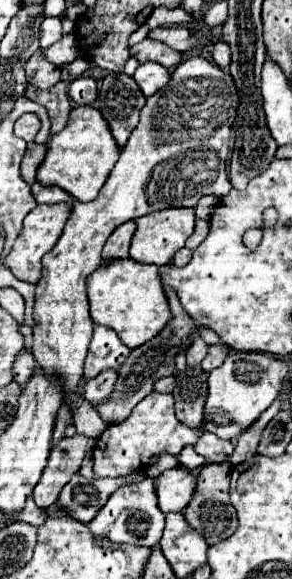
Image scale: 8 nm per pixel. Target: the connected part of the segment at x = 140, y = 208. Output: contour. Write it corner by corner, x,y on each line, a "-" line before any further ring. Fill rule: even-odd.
194,55
194,57
188,57
186,61
182,61
174,73
172,73
172,79
170,83
166,85
166,89
162,87
158,93
154,93
152,97
148,97
146,105
142,107
140,111
140,123
138,127
132,131
128,143
122,147
122,153
120,153
120,159
116,163
116,167
112,169
112,175
108,175
104,187
100,189
100,195
92,201
92,203
80,203
76,201
74,203
74,209
70,213
70,219
66,221
66,227
58,239
58,243
54,245
52,251
48,251
44,257
42,257
42,279
38,281
36,285
36,307
34,307
34,319
36,319
36,325
34,325
34,347
32,347
32,353
34,353
34,359
38,363
38,367
48,375
48,377
56,377
60,381
60,385
64,387
66,393
72,393
76,391
76,387
80,385
80,381
84,379
84,359
86,359
86,353
88,353
88,345
90,345
90,339
92,339
92,329
94,329
94,323
92,323
92,317
90,317
90,307
88,307
88,297
86,297
86,277
102,263
102,247
108,239
108,235
122,223
130,221
130,219
138,219
146,213
152,213
152,211
160,211
160,209
168,209
168,207
196,207
196,203
200,201
200,197
204,195
218,195
218,197
224,197
228,195
228,191
232,189
230,181
228,181
228,175
226,175
226,159
228,159
228,149
230,149
230,137
232,137
232,123
236,119
236,107
240,103
240,95
236,91
236,85
234,85
234,79
228,71
216,67
216,63
212,63
212,59
206,59
202,55

